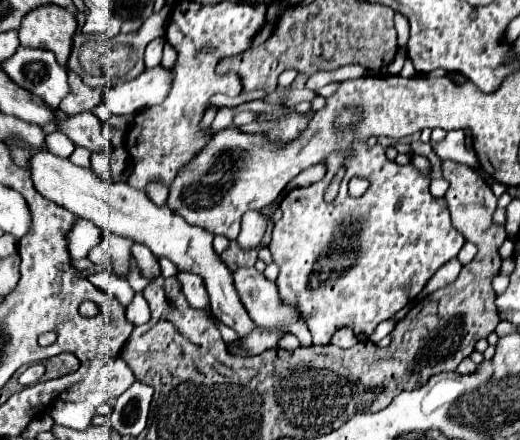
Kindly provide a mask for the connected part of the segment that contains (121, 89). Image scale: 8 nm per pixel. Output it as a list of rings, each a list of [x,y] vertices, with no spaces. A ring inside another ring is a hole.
[[[154,67],[146,69],[140,77],[128,83],[118,83],[104,91],[102,103],[112,115],[138,113],[150,105],[158,105],[170,89],[170,69]]]

